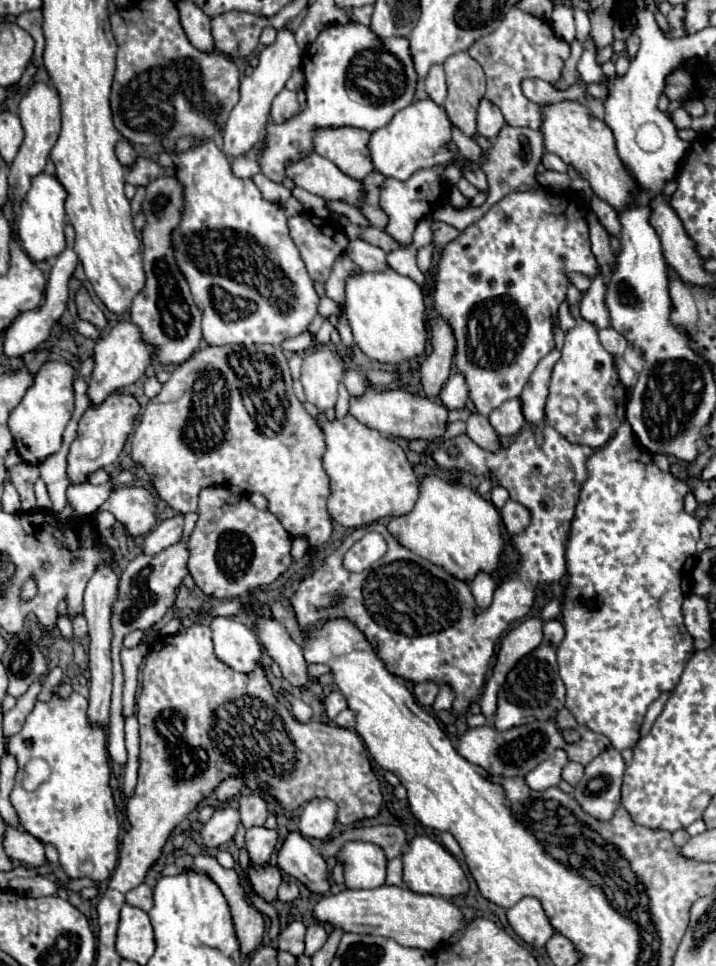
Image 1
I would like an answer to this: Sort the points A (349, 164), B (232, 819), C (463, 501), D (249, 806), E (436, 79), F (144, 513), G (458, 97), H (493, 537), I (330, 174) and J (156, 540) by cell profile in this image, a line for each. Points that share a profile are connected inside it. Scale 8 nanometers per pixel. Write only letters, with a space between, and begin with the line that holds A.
A
B
C H
D
E
F
G
I
J

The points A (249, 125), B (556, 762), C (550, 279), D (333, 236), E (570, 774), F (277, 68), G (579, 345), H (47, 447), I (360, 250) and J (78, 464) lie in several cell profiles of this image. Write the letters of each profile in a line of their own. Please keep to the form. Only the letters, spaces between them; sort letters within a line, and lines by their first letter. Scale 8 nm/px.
A F
B
C
D
E
G
H
I
J

